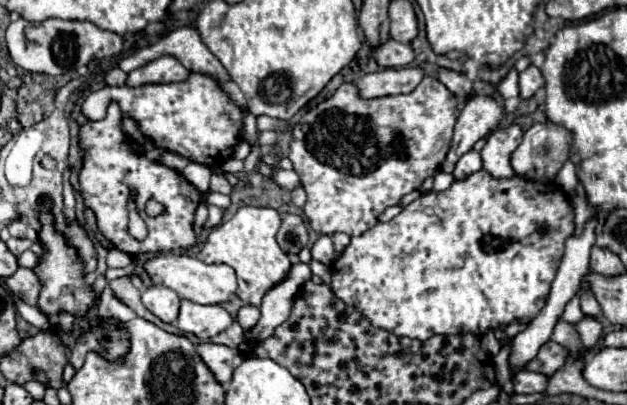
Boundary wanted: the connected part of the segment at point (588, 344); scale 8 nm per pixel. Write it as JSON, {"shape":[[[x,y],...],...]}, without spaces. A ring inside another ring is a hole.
{"shape":[[[585,316],[581,322],[575,324],[575,330],[581,334],[583,340],[583,354],[581,354],[581,362],[585,362],[585,356],[595,348],[599,336],[601,336],[601,322],[597,318]]]}

